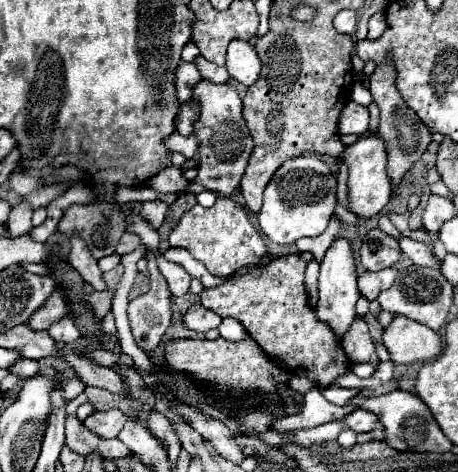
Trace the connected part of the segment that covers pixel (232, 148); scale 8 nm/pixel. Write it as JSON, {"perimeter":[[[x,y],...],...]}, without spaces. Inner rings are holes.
{"perimeter":[[[201,79],[193,87],[193,95],[189,99],[189,105],[191,105],[191,101],[197,101],[201,105],[199,119],[193,123],[193,135],[197,137],[197,143],[199,143],[199,177],[195,179],[195,183],[203,185],[209,191],[219,191],[223,195],[231,195],[239,187],[241,175],[247,169],[247,161],[249,161],[249,155],[251,155],[251,149],[253,149],[251,133],[249,133],[249,129],[245,125],[245,119],[243,119],[243,101],[241,101],[241,97],[239,97],[239,93],[233,85],[213,83],[213,81],[207,81],[207,79]]]}

